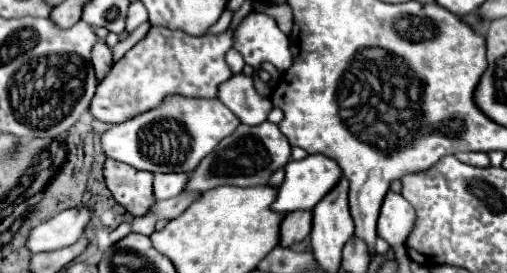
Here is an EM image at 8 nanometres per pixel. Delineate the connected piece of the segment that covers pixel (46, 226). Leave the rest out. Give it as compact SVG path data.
M78 207L58 213L46 223L34 227L26 239L30 253L44 253L68 247L80 239L90 221L90 209Z

